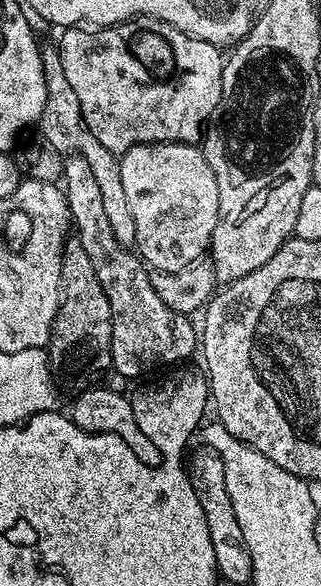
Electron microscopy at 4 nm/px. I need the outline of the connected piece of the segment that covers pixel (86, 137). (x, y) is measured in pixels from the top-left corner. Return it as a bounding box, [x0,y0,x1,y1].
[37,44,136,246]

